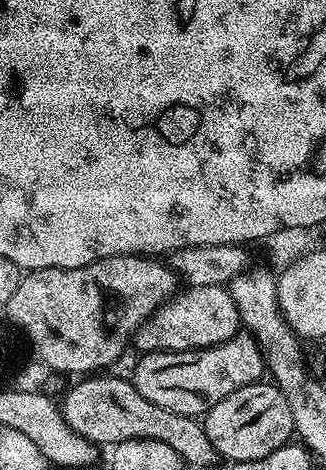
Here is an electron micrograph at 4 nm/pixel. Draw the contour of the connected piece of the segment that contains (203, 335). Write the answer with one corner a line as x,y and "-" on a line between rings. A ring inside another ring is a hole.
200,285
199,287
183,286
175,290
166,302
159,304
151,315
138,326
132,336
132,347
138,353
147,351
198,351
201,347
211,347
231,339
240,329
236,303
232,301
225,286

